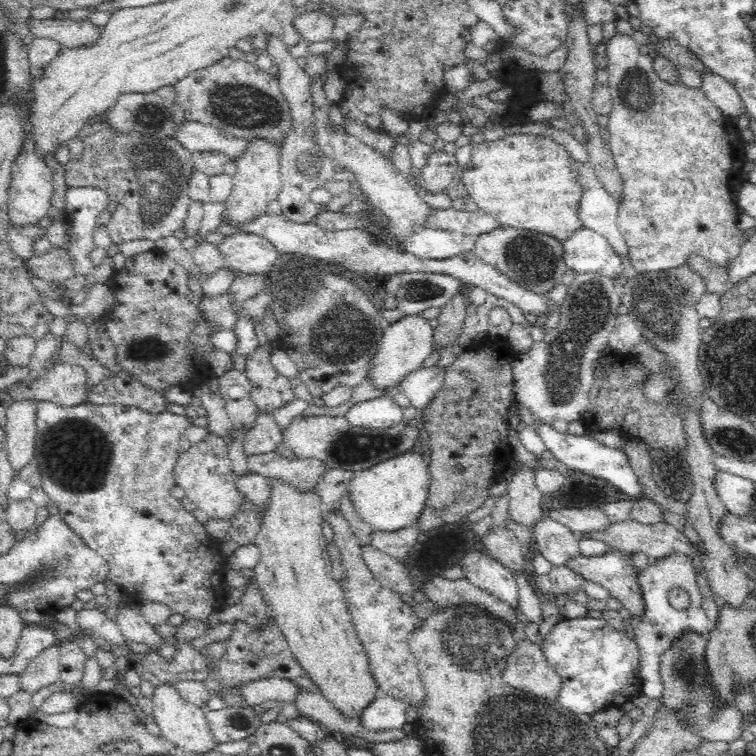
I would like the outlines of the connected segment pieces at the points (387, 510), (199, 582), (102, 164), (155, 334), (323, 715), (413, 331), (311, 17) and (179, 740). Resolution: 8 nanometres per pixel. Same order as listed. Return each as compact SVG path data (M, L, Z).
M406 452L353 473L347 490L350 502L356 514L370 527L376 531L394 532L417 524L431 481L429 466L418 452Z
M38 402L36 406L36 445L35 460L41 474L40 487L49 496L50 504L59 510L59 517L71 529L82 538L82 540L97 553L106 559L110 568L110 579L120 588L123 588L124 595L131 603L136 600L148 600L169 606L173 614L182 614L186 621L206 620L213 612L218 597L223 596L222 587L224 584L224 570L226 568L224 558L216 552L216 548L210 546L210 534L205 525L199 522L191 512L184 509L180 501L170 495L170 490L176 481L174 478L175 464L178 456L182 453L180 439L187 429L189 417L186 415L174 414L169 411L161 413L144 412L141 408L126 405L96 405L84 402L78 406L63 407L54 402Z
M90 122L82 126L78 137L82 139L81 157L68 161L64 170L66 184L70 187L96 187L108 191L110 202L118 202L106 227L112 242L121 244L128 240L160 240L172 236L184 226L188 208L192 202L187 193L189 178L193 171L193 153L186 150L174 137L157 140L140 136L137 132L116 132L108 123Z
M151 250L126 258L124 267L116 270L113 276L115 301L104 322L107 335L115 343L118 365L145 386L161 393L172 387L193 389L214 377L204 358L208 352L216 350L212 336L220 329L204 319L200 310L202 297L196 297L188 289L189 272L162 251Z
M302 688L296 694L294 704L300 716L308 717L312 722L318 723L328 731L358 736L368 742L387 743L404 738L404 729L368 730L356 719L342 715L324 695L313 693L310 689Z
M408 315L392 324L386 324L386 330L374 356L369 364L367 374L368 382L372 383L380 391L392 391L397 387L400 389L401 383L417 368L422 366L422 362L428 358L435 350L435 326L436 320L426 320L418 315Z
M300 10L294 18L293 25L300 33L302 39L308 42L324 42L330 39L334 30L335 17L324 10L312 10L307 12Z
M168 682L155 687L151 700L154 720L161 729L160 738L191 753L214 751L218 742L212 736L206 713L199 705L182 698L174 683Z

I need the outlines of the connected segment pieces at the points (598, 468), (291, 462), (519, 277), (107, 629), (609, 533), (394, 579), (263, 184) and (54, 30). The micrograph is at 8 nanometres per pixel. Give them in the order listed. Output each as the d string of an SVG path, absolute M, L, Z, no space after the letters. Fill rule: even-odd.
M515 400L512 404L515 406L517 414L521 416L522 422L526 424L526 427L533 428L541 436L546 449L551 451L552 455L558 461L564 463L570 470L582 471L608 481L610 485L630 496L633 500L642 498L641 494L645 494L645 490L640 486L637 476L632 470L630 460L626 457L626 450L617 450L602 445L598 440L590 438L588 434L576 436L568 433L568 431L565 433L558 432L558 430L554 429L552 423L542 423L540 419L536 419L536 415L532 411L526 410L526 405L515 402Z
M266 452L247 458L247 468L269 479L280 479L306 492L315 491L319 478L328 470L329 465L314 458L284 458L274 452Z
M499 226L478 236L474 252L486 264L497 268L504 276L536 294L548 294L554 286L562 283L562 276L568 270L562 257L564 252L562 241L526 229Z
M96 608L77 611L76 620L82 629L89 630L90 633L104 638L112 645L122 645L127 641L117 621L111 620L106 613Z
M626 521L621 523L614 523L599 533L594 531L591 533L576 533L577 538L586 536L594 540L601 540L609 547L621 552L622 554L630 554L630 552L643 552L649 558L650 564L654 564L658 559L668 556L670 553L686 553L688 557L696 556L696 551L690 543L686 535L682 531L678 531L674 525L670 525L664 521L650 525L642 524L638 521Z
M370 545L361 546L361 555L374 578L385 588L395 593L403 592L412 596L415 591L408 569L403 562L380 552Z
M250 139L244 152L235 160L236 173L233 176L233 188L228 199L225 200L222 217L227 224L247 223L267 212L267 206L276 200L281 191L281 146L268 139Z
M89 18L82 19L56 19L26 20L34 38L47 38L59 42L66 48L80 48L88 44L96 44L98 36L102 34L102 27L94 25Z

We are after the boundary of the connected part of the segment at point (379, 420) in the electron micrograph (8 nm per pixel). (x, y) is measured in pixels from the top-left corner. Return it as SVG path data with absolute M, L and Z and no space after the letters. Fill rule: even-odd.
M378 397L359 402L345 414L352 426L385 429L402 422L402 407L390 397Z

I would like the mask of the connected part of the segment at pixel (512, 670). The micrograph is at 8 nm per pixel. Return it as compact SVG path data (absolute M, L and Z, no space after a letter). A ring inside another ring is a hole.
M527 638L517 643L510 653L506 668L502 671L502 678L520 692L526 691L536 698L546 699L547 701L556 701L562 686L560 675L546 660L541 646Z

